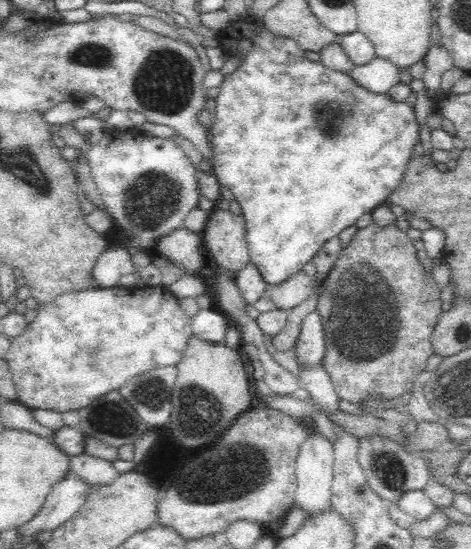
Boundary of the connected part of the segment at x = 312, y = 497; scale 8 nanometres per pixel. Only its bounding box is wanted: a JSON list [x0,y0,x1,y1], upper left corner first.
[294,428,334,519]

